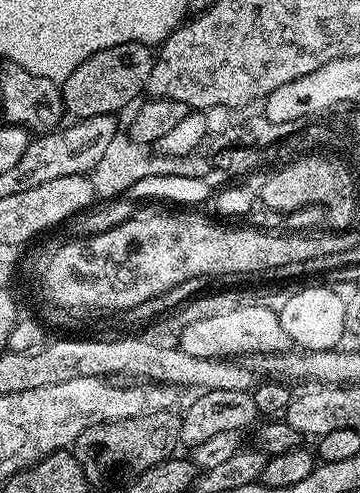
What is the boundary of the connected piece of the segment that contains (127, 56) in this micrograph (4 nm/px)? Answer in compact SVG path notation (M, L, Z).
M121 43L92 53L92 57L80 61L60 84L65 114L79 120L122 113L138 94L145 92L148 77L152 77L155 54L155 48L149 43Z

